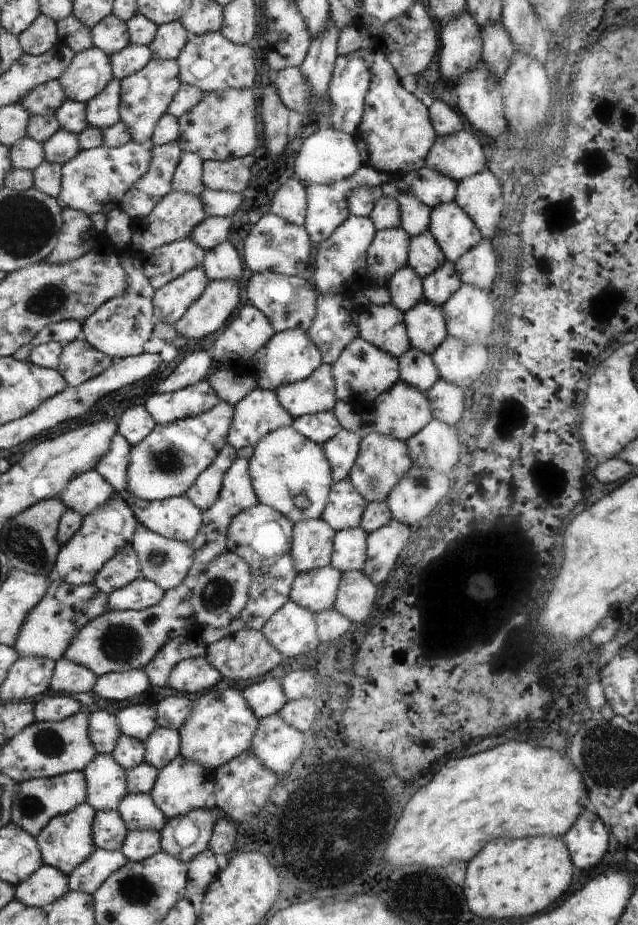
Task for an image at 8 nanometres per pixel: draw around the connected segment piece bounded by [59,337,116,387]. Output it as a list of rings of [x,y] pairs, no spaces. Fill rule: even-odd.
[[[83,337],[65,350],[59,372],[64,374],[69,387],[83,386],[90,380],[104,375],[104,372],[108,372],[108,368],[112,368],[112,364],[116,361],[107,353],[96,349]]]

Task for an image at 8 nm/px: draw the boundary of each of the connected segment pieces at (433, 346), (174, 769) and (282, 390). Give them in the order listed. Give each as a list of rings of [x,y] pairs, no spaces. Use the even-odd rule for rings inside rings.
[[[423,299],[412,311],[406,312],[407,334],[411,346],[434,354],[447,339],[447,320],[443,309]]]
[[[181,755],[179,759],[168,764],[167,768],[160,769],[160,776],[152,796],[160,809],[167,814],[169,819],[176,816],[186,816],[196,808],[209,808],[215,799],[216,786],[219,782],[217,770],[198,764],[188,756]]]
[[[327,363],[308,379],[284,384],[275,391],[280,405],[294,418],[318,412],[333,411],[338,403],[334,370]]]

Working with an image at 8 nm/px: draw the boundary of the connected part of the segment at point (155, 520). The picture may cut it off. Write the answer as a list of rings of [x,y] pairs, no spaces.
[[[128,491],[126,498],[142,525],[167,538],[188,543],[203,532],[204,511],[187,495],[152,501]]]

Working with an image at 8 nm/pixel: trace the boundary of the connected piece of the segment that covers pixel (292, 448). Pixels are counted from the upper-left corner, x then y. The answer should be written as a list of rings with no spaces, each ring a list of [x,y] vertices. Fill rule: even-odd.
[[[293,427],[278,428],[263,436],[260,443],[254,446],[250,474],[259,503],[282,512],[294,524],[321,518],[334,486],[331,465],[323,446],[308,440]]]

